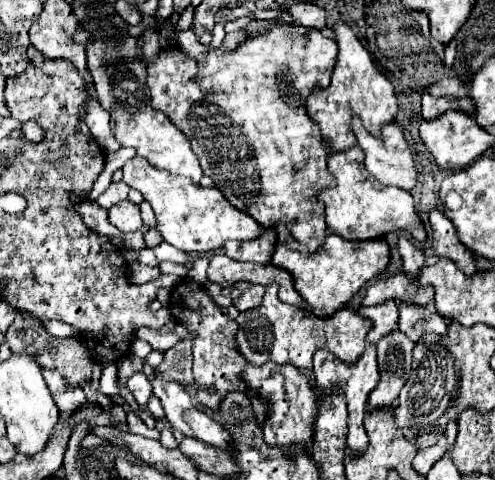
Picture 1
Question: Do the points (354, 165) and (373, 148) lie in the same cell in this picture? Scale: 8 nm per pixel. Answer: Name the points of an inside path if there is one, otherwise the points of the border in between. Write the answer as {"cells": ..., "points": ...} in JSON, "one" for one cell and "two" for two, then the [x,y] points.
{"cells":"two","points":[[357,146],[360,146],[360,149],[364,152],[366,169],[376,178],[376,181],[385,186],[399,187],[404,191],[410,192]]}

